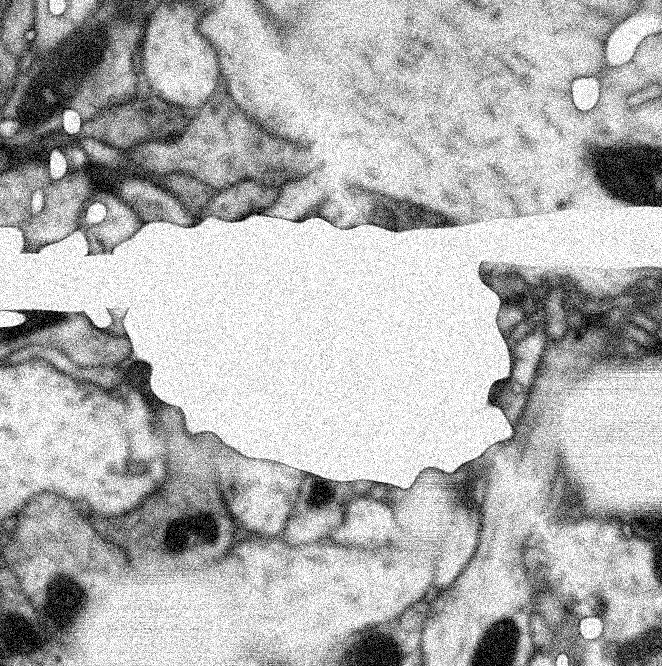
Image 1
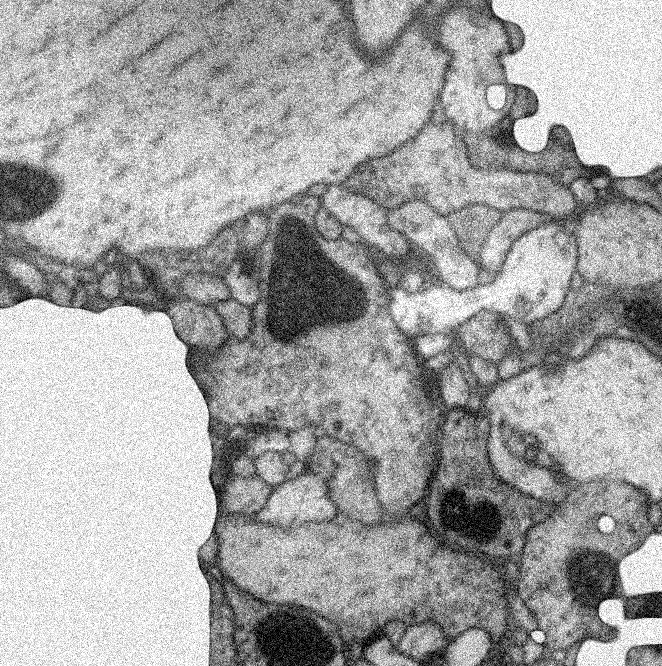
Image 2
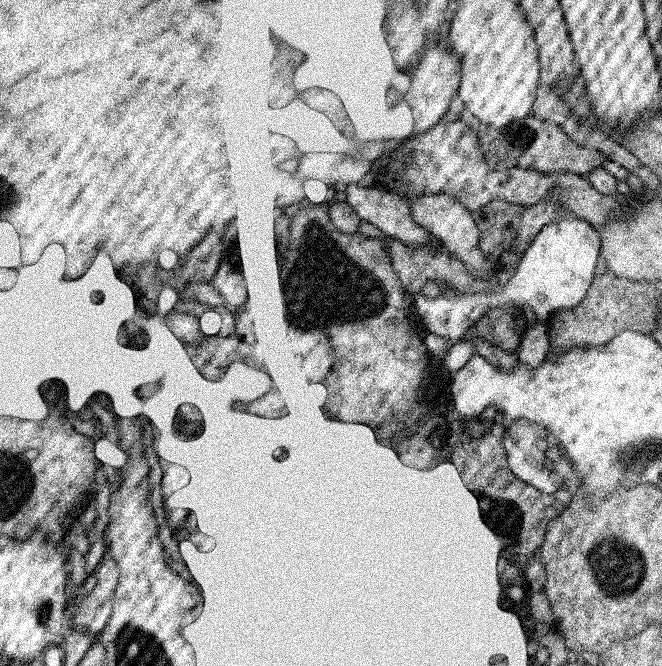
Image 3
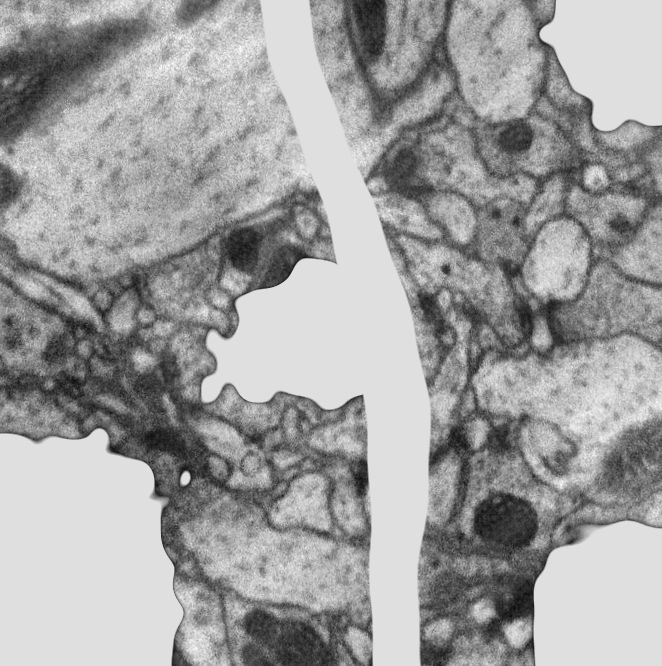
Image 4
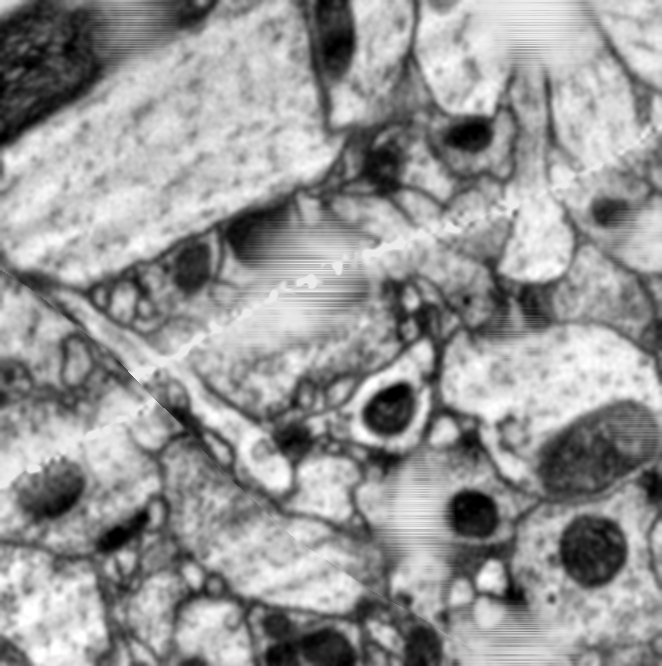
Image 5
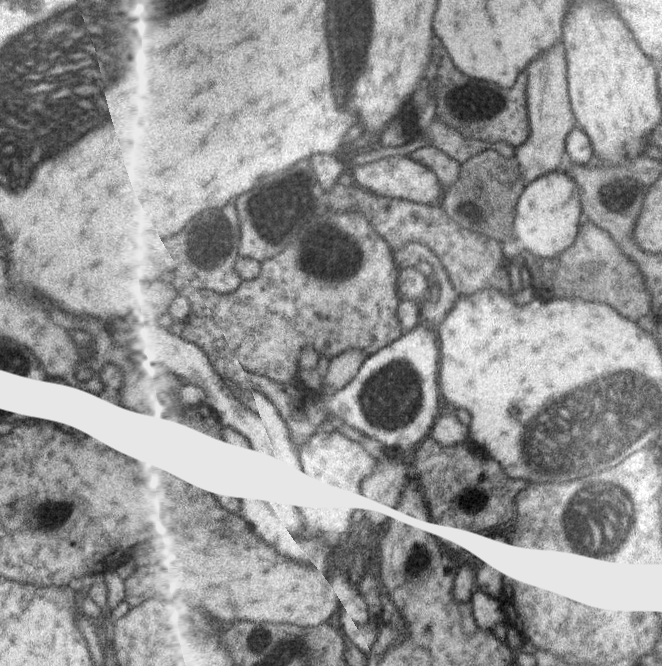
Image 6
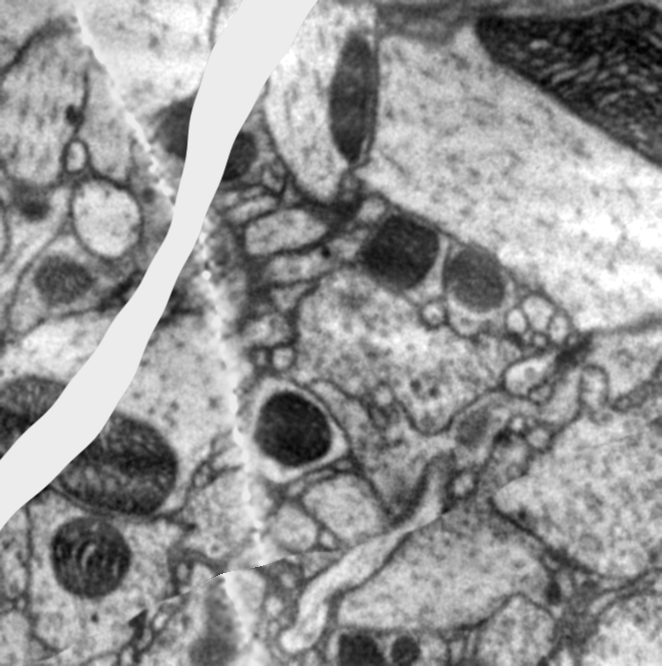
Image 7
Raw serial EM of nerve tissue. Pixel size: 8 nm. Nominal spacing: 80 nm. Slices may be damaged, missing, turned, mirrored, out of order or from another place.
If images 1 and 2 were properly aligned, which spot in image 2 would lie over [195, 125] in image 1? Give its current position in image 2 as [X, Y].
[461, 151]

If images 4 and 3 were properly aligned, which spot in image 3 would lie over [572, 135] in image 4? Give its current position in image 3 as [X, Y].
[574, 134]

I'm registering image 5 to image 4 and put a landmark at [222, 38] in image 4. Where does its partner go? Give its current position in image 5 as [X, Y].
[226, 28]

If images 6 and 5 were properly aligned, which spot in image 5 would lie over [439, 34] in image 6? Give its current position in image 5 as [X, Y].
[421, 71]

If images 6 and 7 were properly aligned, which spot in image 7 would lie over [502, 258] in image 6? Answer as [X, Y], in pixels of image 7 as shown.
[184, 287]

